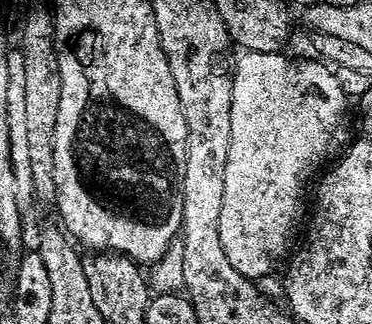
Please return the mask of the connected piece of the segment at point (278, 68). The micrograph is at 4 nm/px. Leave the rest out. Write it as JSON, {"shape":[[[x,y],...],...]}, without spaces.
{"shape":[[[246,51],[234,62],[232,139],[228,143],[228,163],[224,163],[224,199],[220,203],[218,230],[220,247],[224,247],[228,263],[232,263],[240,275],[251,279],[269,275],[270,257],[287,256],[286,248],[298,229],[302,208],[308,205],[306,184],[313,182],[323,166],[347,148],[351,136],[350,113],[346,110],[348,98],[340,87],[337,72],[321,60],[297,61],[286,55],[282,51]]]}

